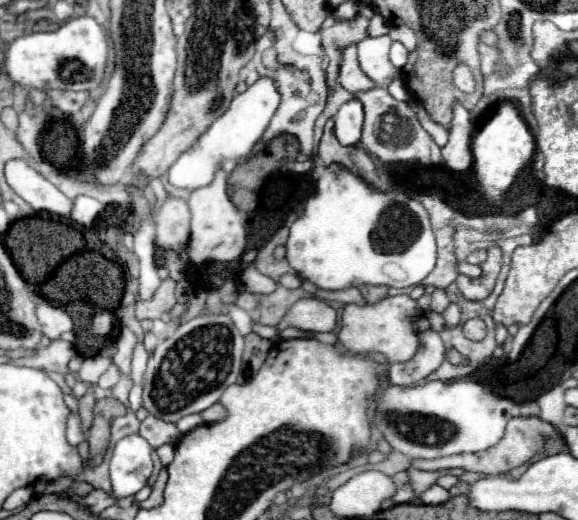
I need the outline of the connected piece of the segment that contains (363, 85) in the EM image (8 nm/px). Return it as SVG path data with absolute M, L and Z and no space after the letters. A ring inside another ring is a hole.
M349 45L341 51L341 65L339 65L339 75L337 81L351 93L357 91L367 91L373 89L375 83L361 71L359 61L357 61L357 47Z

